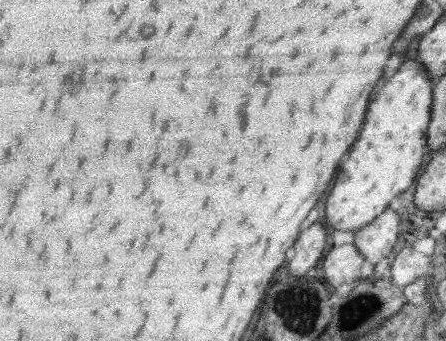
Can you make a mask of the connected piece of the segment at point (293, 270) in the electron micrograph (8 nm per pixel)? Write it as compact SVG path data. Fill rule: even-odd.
M316 222L310 225L308 229L304 229L296 243L292 245L292 249L296 251L294 257L288 261L288 273L294 277L305 275L309 270L314 269L316 261L322 255L324 243L326 243L326 229L322 224Z

